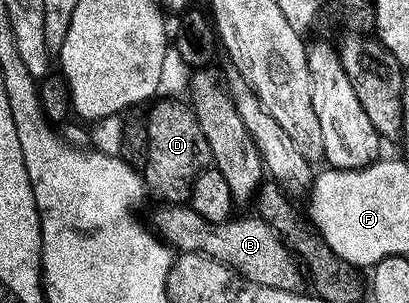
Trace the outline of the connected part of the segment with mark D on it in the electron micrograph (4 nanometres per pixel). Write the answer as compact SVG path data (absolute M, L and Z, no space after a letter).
M157 100L146 116L148 126L148 158L142 170L144 183L160 203L179 205L187 202L192 195L192 184L198 175L209 168L212 161L211 149L207 145L202 127L196 121L191 108L183 101Z

